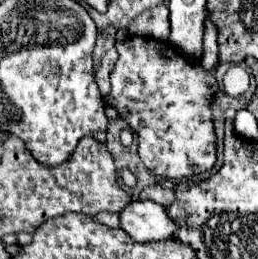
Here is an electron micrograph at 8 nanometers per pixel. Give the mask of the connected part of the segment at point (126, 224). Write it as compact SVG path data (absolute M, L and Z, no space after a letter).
M131 201L119 213L121 229L139 243L149 241L165 241L177 229L177 225L169 219L163 205L155 201Z

